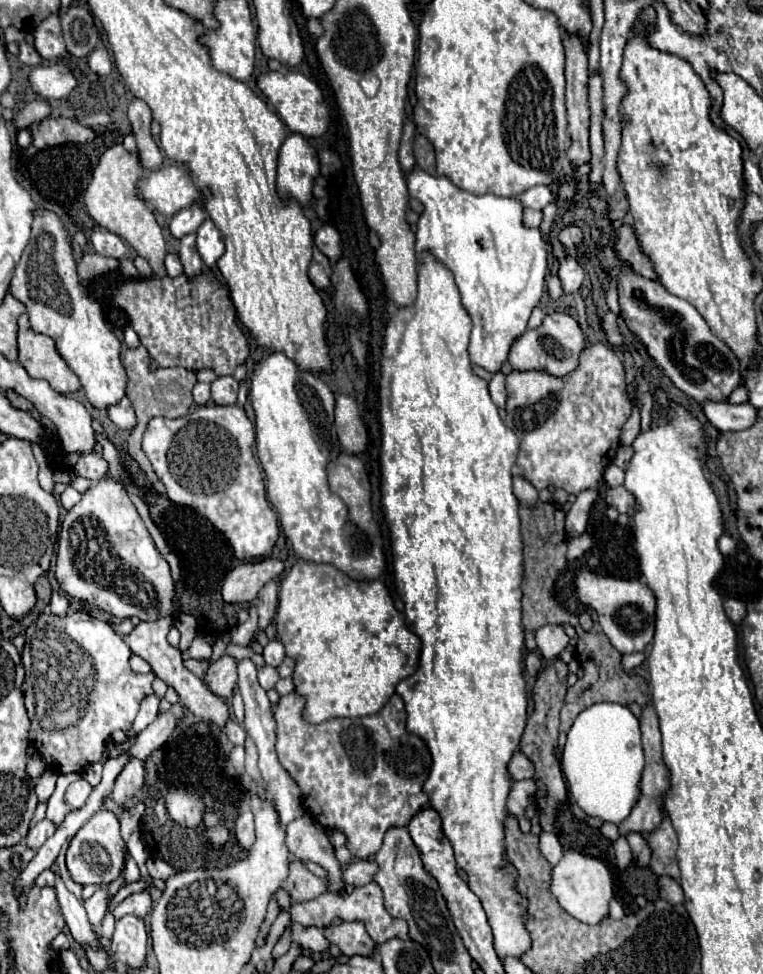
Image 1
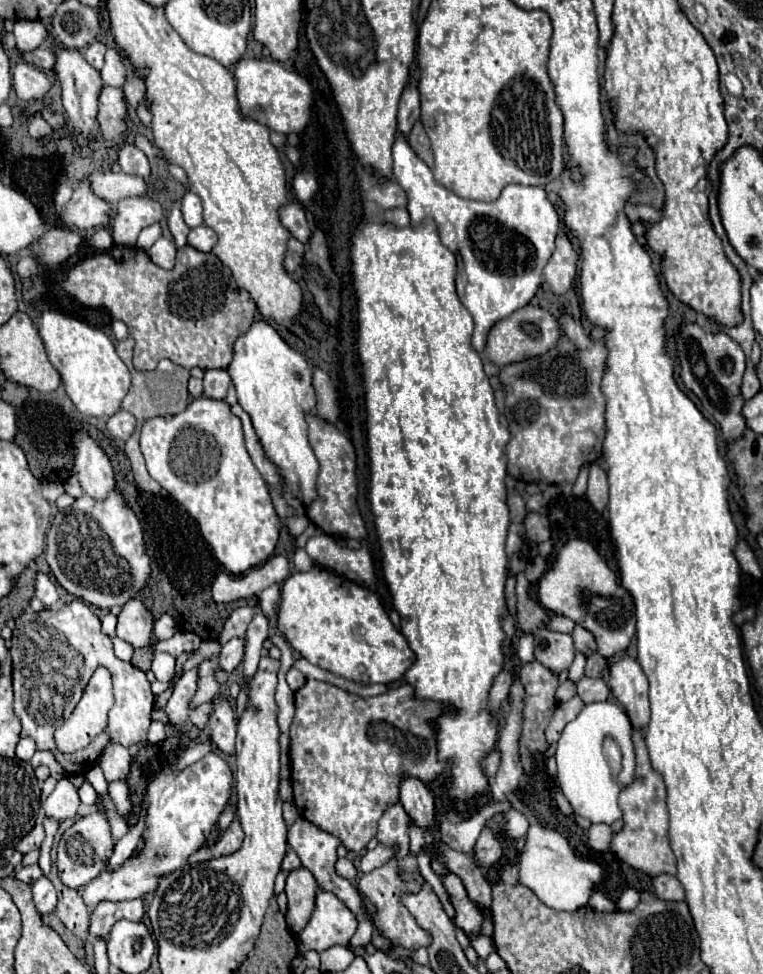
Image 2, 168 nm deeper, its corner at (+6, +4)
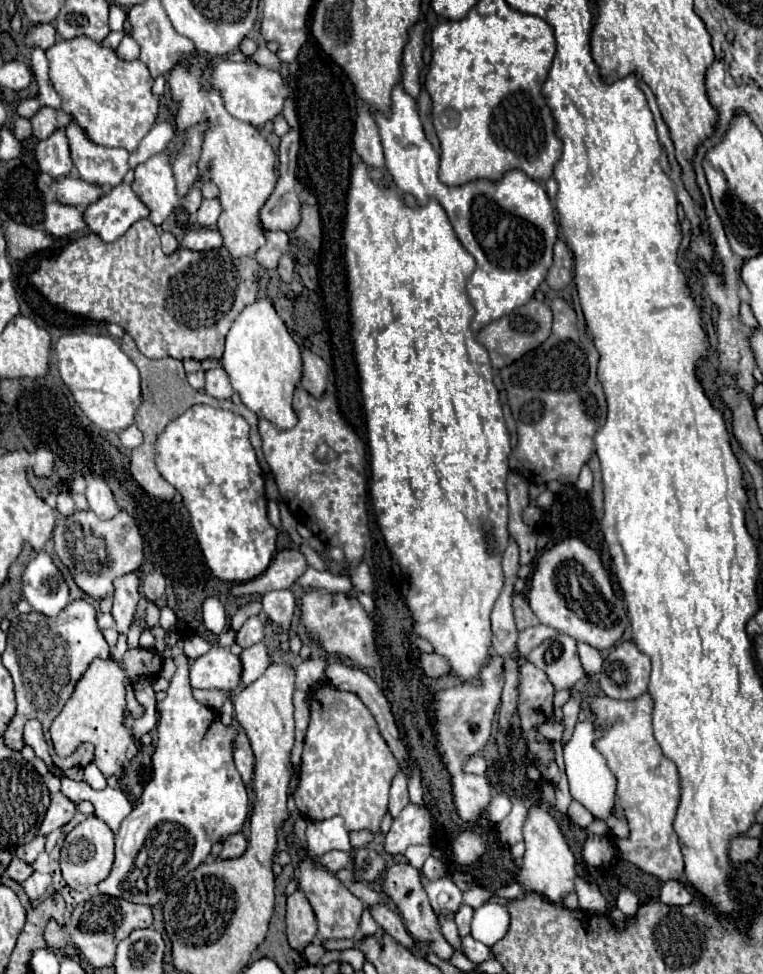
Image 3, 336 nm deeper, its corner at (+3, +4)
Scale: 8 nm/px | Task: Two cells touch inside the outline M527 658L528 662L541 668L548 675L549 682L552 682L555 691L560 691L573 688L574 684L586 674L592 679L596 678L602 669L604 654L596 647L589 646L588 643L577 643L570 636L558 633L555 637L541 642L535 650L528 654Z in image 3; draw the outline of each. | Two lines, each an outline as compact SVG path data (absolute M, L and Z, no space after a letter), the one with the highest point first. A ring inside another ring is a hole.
M558 633L544 640L527 658L528 662L548 675L555 691L573 688L586 675L577 653L577 642L566 634Z
M579 642L577 643L577 653L584 672L592 679L596 678L596 675L598 675L602 669L604 659L603 652L598 651L596 647L589 646L588 643Z

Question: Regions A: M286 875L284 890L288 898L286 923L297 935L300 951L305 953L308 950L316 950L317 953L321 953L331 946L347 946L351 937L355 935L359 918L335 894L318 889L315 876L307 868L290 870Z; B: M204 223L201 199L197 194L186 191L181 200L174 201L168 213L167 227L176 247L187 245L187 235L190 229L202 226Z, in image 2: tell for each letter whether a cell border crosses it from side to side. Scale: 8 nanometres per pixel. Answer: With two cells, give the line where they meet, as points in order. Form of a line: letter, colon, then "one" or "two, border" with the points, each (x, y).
A: two, border (318, 889), (315, 896), (315, 906), (310, 917), (296, 934)
B: two, border (181, 200), (179, 207), (181, 217), (190, 228)

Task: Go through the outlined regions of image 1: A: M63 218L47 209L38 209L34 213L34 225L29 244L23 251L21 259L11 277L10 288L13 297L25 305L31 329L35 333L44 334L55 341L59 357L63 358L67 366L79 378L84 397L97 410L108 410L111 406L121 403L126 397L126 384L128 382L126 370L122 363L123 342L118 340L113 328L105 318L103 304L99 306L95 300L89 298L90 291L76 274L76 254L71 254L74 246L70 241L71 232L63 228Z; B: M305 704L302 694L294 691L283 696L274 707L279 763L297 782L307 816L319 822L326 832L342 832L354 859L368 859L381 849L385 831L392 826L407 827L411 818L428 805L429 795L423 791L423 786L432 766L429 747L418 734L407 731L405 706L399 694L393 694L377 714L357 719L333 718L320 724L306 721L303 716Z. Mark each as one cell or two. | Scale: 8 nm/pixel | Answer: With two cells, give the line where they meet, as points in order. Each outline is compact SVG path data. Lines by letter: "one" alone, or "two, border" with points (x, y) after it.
A: one
B: one

